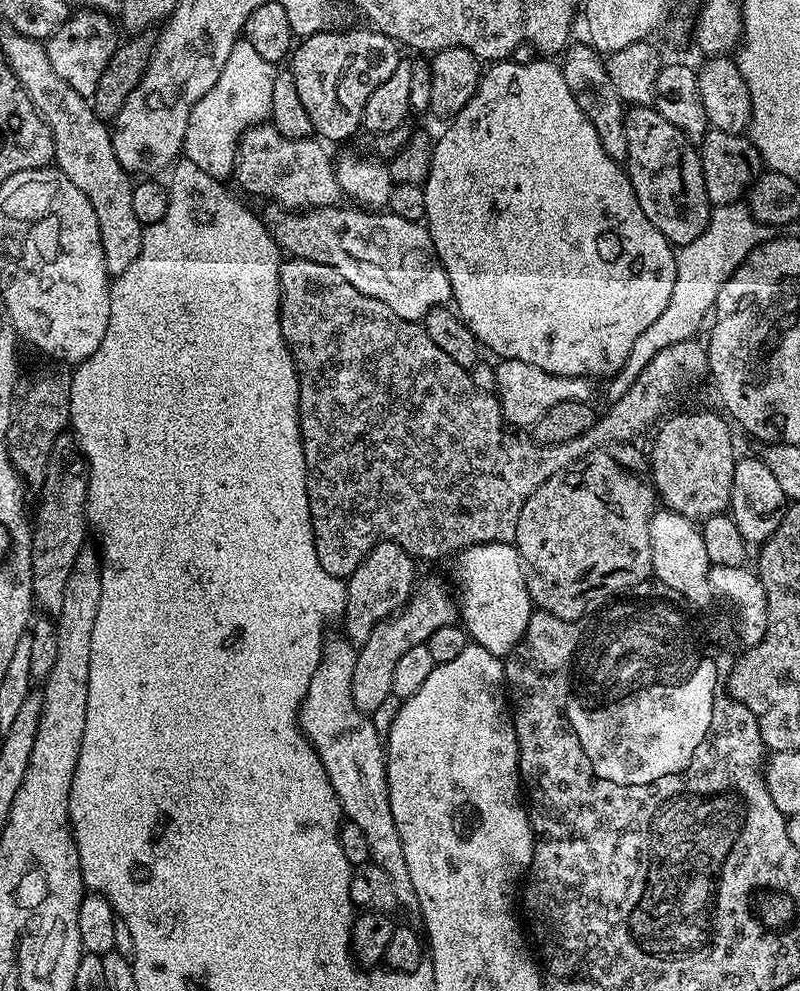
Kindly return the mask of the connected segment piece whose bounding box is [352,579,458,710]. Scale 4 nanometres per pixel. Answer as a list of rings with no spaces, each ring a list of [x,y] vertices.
[[[421,579],[415,585],[407,604],[399,612],[376,623],[374,630],[370,630],[370,638],[366,638],[366,642],[359,645],[354,662],[354,682],[352,683],[352,693],[359,708],[365,710],[380,708],[382,702],[386,702],[386,698],[392,695],[394,666],[398,658],[402,658],[402,654],[406,654],[410,646],[427,644],[434,630],[457,623],[457,601],[456,604],[452,601],[451,594],[438,581],[423,580]]]

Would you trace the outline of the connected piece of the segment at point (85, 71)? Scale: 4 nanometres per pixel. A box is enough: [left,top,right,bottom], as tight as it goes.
[46,6,117,98]

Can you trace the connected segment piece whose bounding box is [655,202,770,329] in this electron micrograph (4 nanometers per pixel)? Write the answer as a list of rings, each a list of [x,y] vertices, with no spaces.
[[[743,203],[717,204],[711,209],[708,225],[698,238],[689,244],[679,245],[676,252],[676,277],[674,294],[666,302],[666,310],[658,314],[655,327],[659,328],[700,328],[709,319],[716,307],[718,290],[722,290],[732,271],[752,251],[769,239],[770,232],[763,224],[756,223],[752,213]]]

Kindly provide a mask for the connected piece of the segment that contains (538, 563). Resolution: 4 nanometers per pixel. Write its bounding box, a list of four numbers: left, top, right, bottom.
[514,442,658,620]

